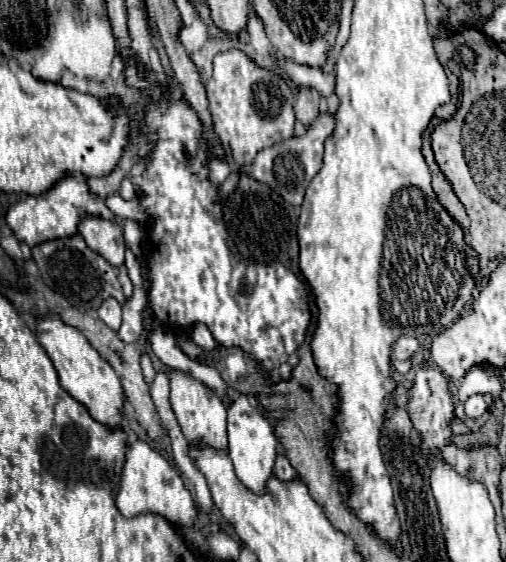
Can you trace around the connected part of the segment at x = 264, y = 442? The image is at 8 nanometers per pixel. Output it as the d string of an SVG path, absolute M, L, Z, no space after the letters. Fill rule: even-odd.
M244 394L236 396L228 406L228 456L234 462L234 472L240 482L256 494L266 492L266 480L272 476L278 446L278 440L272 432L272 424L262 412L262 406L258 406Z

